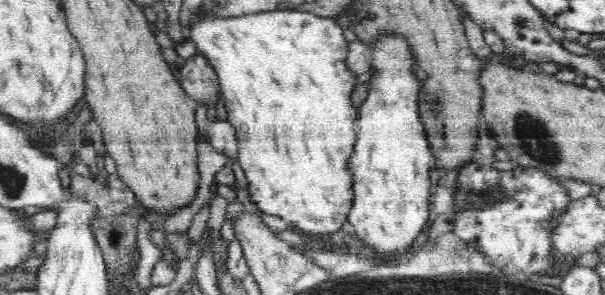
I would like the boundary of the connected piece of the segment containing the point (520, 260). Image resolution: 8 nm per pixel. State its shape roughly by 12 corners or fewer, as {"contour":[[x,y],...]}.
{"contour":[[469,162],[458,181],[501,179],[507,200],[459,214],[456,237],[500,275],[554,272],[550,228],[572,200],[539,169]]}

